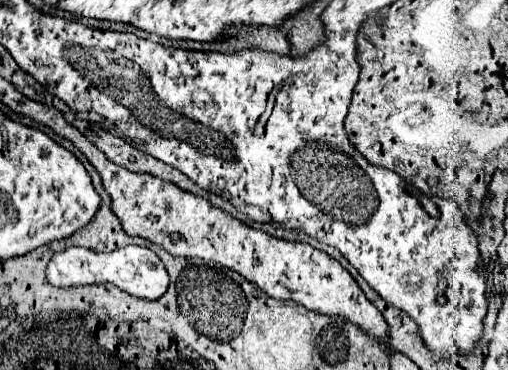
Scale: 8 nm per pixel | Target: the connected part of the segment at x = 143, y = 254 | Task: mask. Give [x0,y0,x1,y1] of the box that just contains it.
[47,245,169,299]

